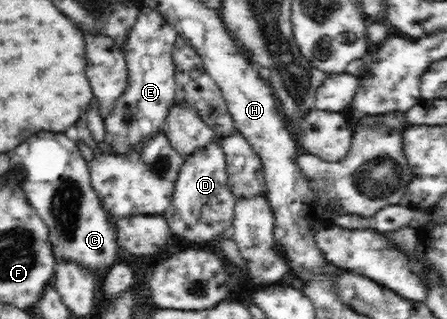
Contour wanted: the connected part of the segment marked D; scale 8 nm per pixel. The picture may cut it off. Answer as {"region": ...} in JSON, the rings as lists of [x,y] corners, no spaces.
{"region":[[[217,135],[206,146],[200,146],[185,157],[176,179],[171,205],[163,213],[176,235],[182,235],[188,241],[214,241],[222,232],[231,230],[237,200],[231,195],[225,167],[222,135]]]}

